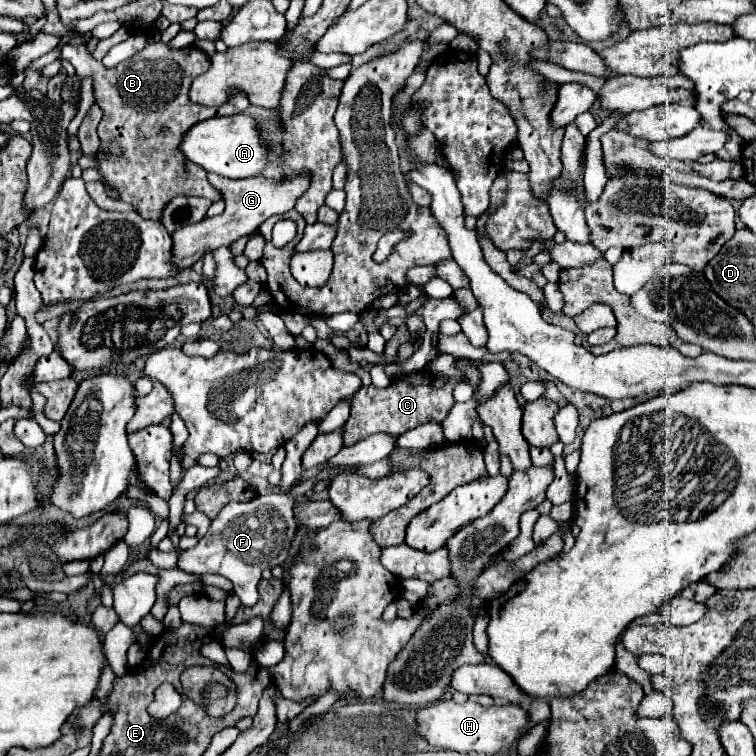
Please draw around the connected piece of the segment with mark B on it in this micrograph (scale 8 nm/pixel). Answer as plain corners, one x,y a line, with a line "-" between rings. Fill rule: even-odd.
156,41
148,43
146,49
136,53
130,61
124,61
112,69
104,67
100,61
94,61
86,45
64,43
60,45
60,57
70,61
76,71
80,71
80,77
84,77
84,73
94,75
94,97
104,111
98,125
98,171
112,187
120,191
122,201
132,203
144,219
160,221
164,207
178,195
204,197
212,202
221,199
220,192
206,179
204,169
184,159
180,143
196,123
212,117
242,113
250,102
242,91
236,89
220,107
204,107
190,101
188,91
192,79
206,73
210,67
210,59
204,51
196,47
172,51
170,47
162,47
162,41
-
112,143
120,147
120,155
110,151

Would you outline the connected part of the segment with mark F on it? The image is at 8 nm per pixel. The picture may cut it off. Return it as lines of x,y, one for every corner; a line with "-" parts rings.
282,493
256,495
246,503
228,503
212,521
210,531
188,551
178,551
178,569
186,573
218,573
234,583
234,593
244,607
254,607
258,599
258,583
266,567
282,565
290,557
290,543
298,523
292,511
294,499

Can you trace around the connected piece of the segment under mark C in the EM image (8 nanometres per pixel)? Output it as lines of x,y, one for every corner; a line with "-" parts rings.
418,371
394,377
390,385
384,389
376,385
360,387
360,391
356,391
356,395
352,397
350,419
343,426
343,445
350,447
374,433
388,433
398,437
424,423
442,423
456,403
454,387
460,381
462,381
460,377
448,377
442,387
434,387
434,375

